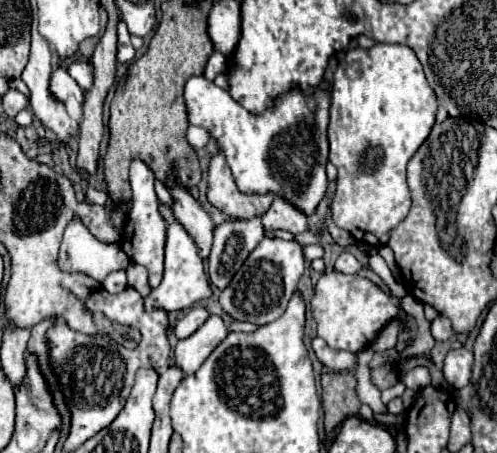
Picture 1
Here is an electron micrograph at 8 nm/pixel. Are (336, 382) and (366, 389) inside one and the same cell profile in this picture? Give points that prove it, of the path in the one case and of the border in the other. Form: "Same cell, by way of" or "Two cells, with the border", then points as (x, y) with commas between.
Two cells, with the border (354, 372), (357, 380), (357, 397), (359, 398), (359, 401), (362, 404)

